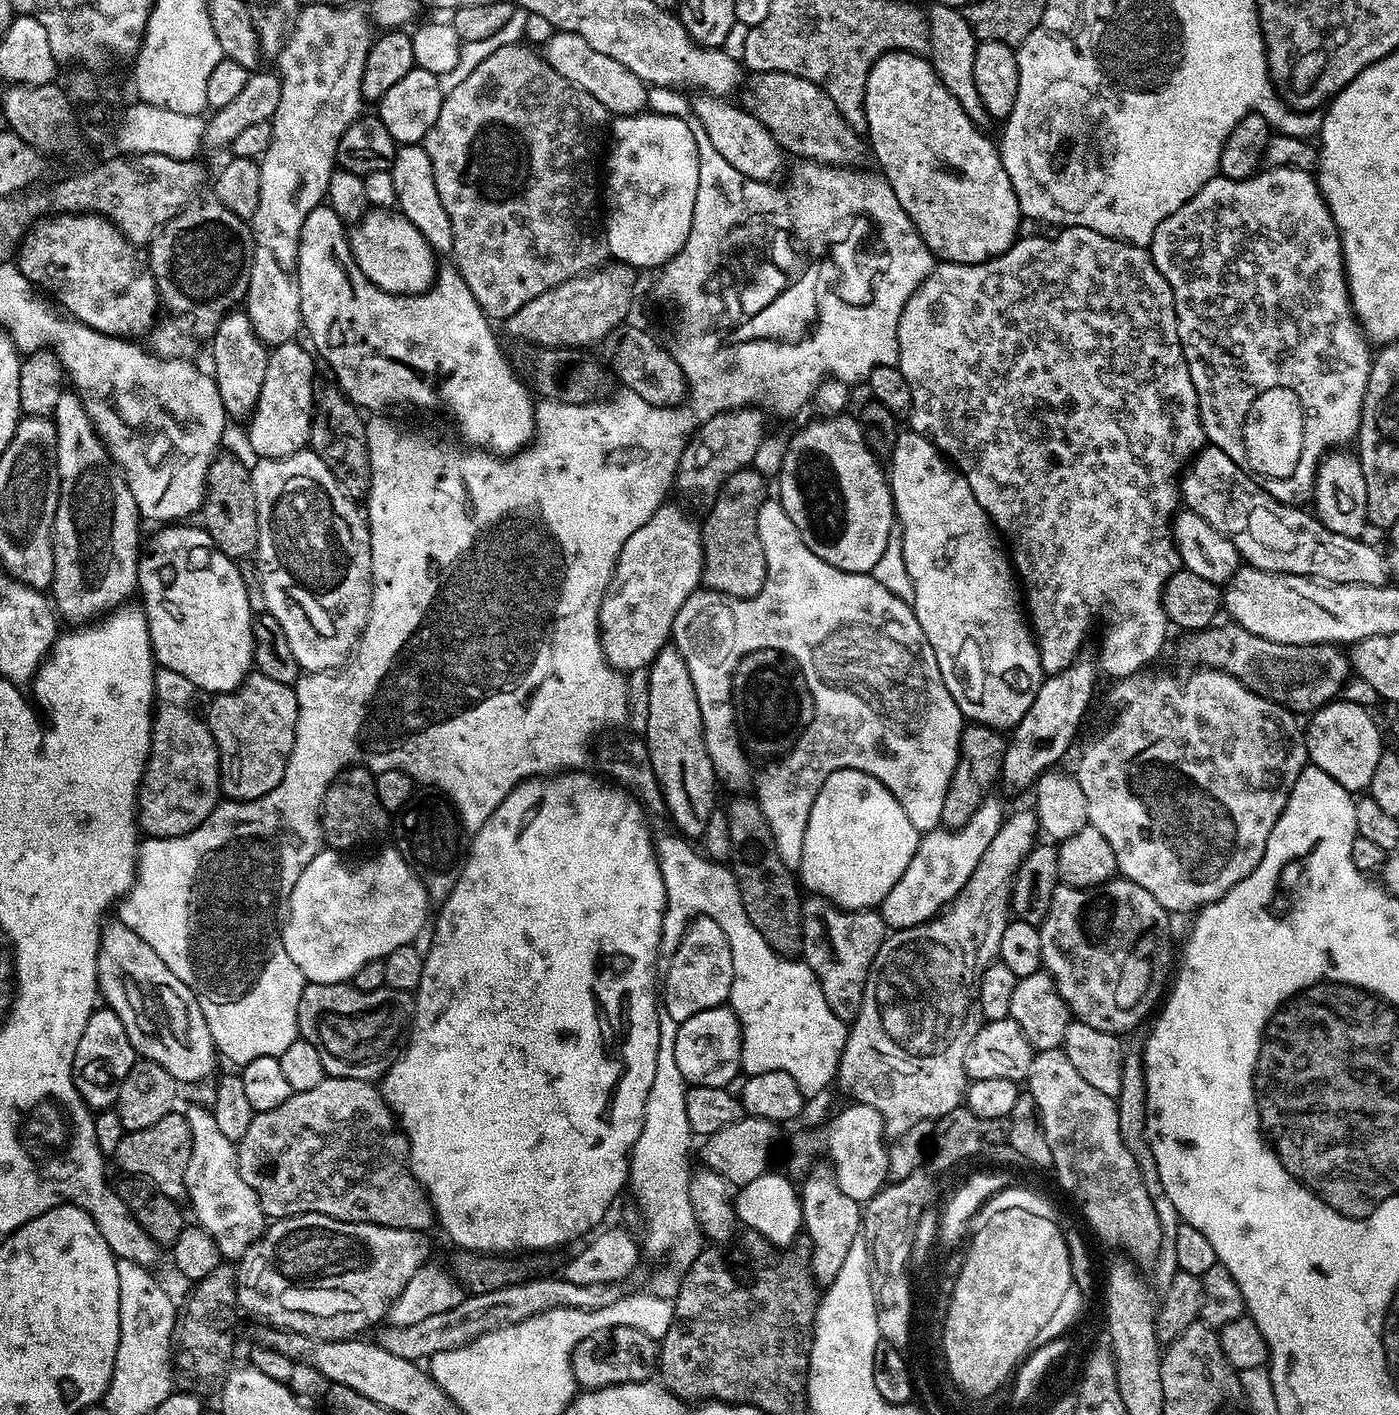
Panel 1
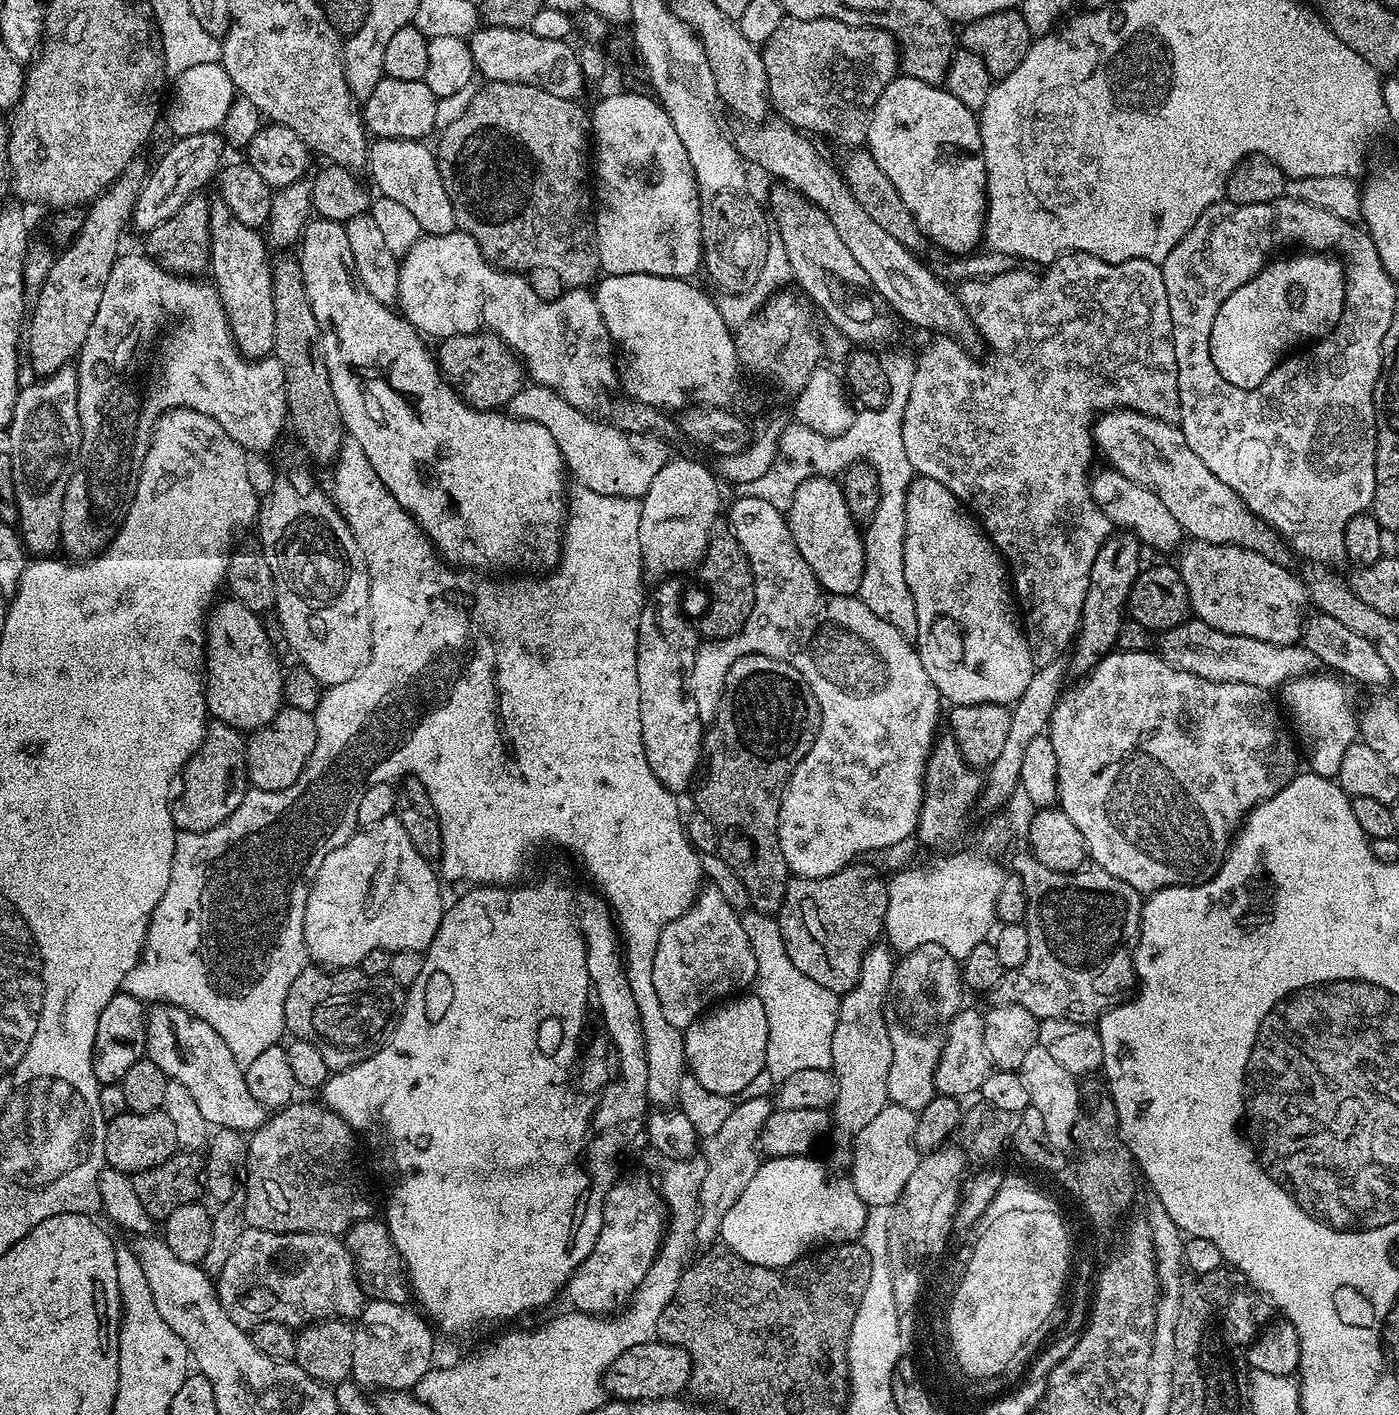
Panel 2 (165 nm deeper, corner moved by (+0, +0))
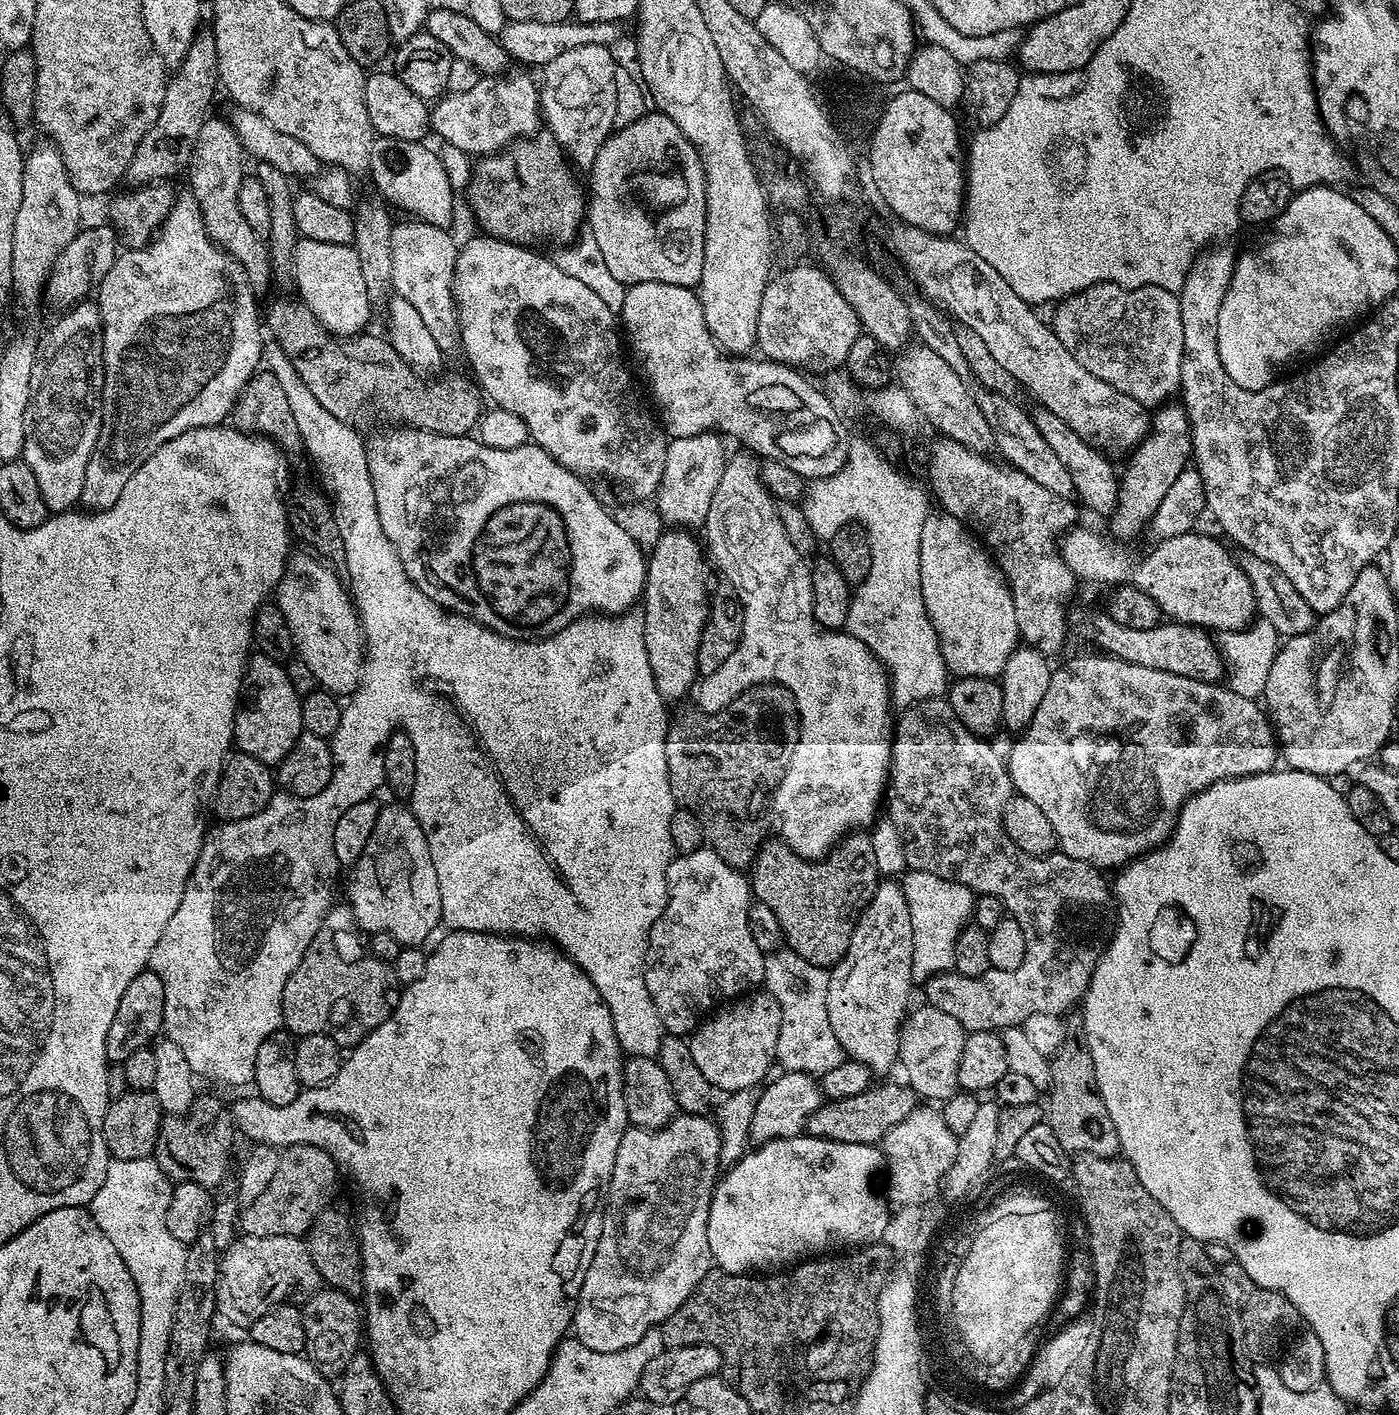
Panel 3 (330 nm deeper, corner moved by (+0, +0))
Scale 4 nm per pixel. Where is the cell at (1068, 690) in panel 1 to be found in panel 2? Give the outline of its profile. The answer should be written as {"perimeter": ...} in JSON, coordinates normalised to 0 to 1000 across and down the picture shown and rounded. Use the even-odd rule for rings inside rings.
{"perimeter":[[[801,375],[793,379],[791,383],[785,389],[785,394],[782,394],[782,400],[779,403],[778,416],[776,417],[776,423],[775,423],[775,430],[772,435],[772,442],[768,450],[768,454],[765,458],[765,461],[766,461],[766,469],[765,466],[766,474],[767,472],[768,474],[772,475],[771,476],[780,475],[784,468],[798,457],[798,452],[801,449],[801,443],[803,442],[803,438],[805,439],[806,420],[811,414],[813,407],[816,404],[815,389],[816,389],[816,385],[814,380],[813,380],[811,376],[807,375]]]}

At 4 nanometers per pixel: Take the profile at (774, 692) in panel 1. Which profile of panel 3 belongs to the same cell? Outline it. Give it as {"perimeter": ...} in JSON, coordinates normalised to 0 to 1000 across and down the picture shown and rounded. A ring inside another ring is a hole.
{"perimeter":[[[542,483],[534,486],[515,503],[495,503],[487,504],[484,509],[482,507],[476,519],[476,539],[483,567],[497,575],[505,599],[510,599],[523,613],[537,614],[543,599],[550,591],[550,563],[559,553],[572,521],[569,495],[558,483]]]}

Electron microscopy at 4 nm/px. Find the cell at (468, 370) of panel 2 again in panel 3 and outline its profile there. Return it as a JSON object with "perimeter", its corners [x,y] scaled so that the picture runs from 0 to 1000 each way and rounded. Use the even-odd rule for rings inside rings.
{"perimeter":[[[197,212],[192,216],[192,223],[190,220],[191,234],[192,232],[194,234],[194,240],[202,245],[205,252],[209,252],[210,261],[213,261],[213,267],[216,267],[222,278],[224,278],[224,281],[227,281],[227,284],[233,287],[236,293],[239,293],[239,295],[247,297],[252,301],[258,301],[268,293],[269,288],[283,297],[289,296],[289,300],[305,302],[307,305],[314,305],[315,308],[333,308],[341,302],[345,294],[344,281],[342,279],[341,272],[334,265],[301,267],[279,246],[277,240],[271,240],[269,237],[260,237],[261,236],[242,238],[230,231],[217,214],[209,212]]]}

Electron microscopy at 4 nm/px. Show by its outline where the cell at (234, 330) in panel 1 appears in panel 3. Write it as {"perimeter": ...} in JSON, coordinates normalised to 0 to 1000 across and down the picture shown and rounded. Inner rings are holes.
{"perimeter":[[[149,83],[147,85],[144,92],[142,92],[142,98],[137,104],[137,112],[133,117],[133,125],[134,124],[134,130],[136,137],[142,143],[143,151],[144,151],[144,157],[147,160],[149,168],[152,172],[157,176],[158,178],[163,179],[164,182],[177,195],[177,199],[181,204],[187,205],[195,197],[196,193],[194,186],[192,182],[191,172],[184,166],[182,165],[182,163],[179,163],[176,154],[173,154],[173,148],[170,146],[170,131],[173,131],[176,119],[174,119],[174,113],[176,114],[176,108],[174,103],[171,100],[171,96],[168,93],[165,87],[162,84],[154,85]]]}

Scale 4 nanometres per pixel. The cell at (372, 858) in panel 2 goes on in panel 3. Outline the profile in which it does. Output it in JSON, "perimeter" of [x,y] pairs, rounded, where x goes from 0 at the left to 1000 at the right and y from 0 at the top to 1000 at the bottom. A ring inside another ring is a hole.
{"perimeter":[[[272,570],[270,581],[267,581],[267,589],[264,589],[262,601],[259,601],[256,609],[251,611],[250,616],[252,620],[249,622],[247,638],[251,642],[254,652],[261,659],[282,660],[282,663],[284,663],[287,669],[300,669],[312,655],[315,655],[316,629],[313,629],[313,618],[307,606],[307,598],[305,595],[305,589],[297,576],[291,570]]]}

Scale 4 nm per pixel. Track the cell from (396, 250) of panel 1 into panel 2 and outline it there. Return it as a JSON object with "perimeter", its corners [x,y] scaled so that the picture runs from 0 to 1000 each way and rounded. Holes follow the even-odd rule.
{"perimeter":[[[328,163],[312,167],[303,165],[293,174],[286,187],[284,218],[289,225],[306,239],[332,237],[344,233],[353,235],[372,252],[377,265],[382,271],[396,275],[408,287],[420,293],[435,288],[435,279],[442,271],[442,254],[425,208],[417,204],[410,204],[397,212],[389,212],[381,205],[377,195],[362,192],[349,184],[336,165]]]}

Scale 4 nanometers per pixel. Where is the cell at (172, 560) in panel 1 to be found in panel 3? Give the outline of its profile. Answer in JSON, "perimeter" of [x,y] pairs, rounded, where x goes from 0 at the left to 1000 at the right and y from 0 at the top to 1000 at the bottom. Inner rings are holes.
{"perimeter":[[[188,462],[179,464],[177,475],[174,476],[173,497],[169,501],[166,522],[171,531],[179,533],[184,539],[199,541],[213,524],[216,513],[215,490],[212,490],[204,470]]]}

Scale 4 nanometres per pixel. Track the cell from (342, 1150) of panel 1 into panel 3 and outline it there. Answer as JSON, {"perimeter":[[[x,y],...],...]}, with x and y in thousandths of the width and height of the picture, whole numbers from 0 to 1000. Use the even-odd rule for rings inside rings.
{"perimeter":[[[211,808],[202,812],[199,827],[196,827],[196,833],[193,833],[193,838],[172,856],[171,870],[175,873],[217,874],[229,856],[238,850],[240,830],[240,822],[227,810]]]}

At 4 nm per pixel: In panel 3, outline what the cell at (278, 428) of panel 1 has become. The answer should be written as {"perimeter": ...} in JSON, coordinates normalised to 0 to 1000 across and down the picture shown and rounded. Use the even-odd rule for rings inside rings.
{"perimeter":[[[129,137],[125,139],[121,153],[117,155],[113,166],[108,172],[104,173],[103,175],[86,177],[84,180],[78,193],[71,201],[71,208],[71,229],[74,232],[73,236],[74,259],[71,276],[71,306],[70,312],[64,321],[64,327],[61,329],[61,341],[59,341],[59,349],[57,350],[57,356],[63,360],[74,360],[81,358],[81,355],[84,355],[87,346],[90,346],[90,341],[93,341],[93,338],[99,332],[99,329],[102,329],[102,327],[104,327],[104,324],[109,322],[117,314],[127,310],[127,307],[137,302],[154,302],[159,300],[165,295],[166,288],[168,287],[169,281],[173,278],[176,270],[179,270],[179,267],[187,259],[189,245],[189,241],[186,240],[187,223],[187,221],[186,223],[183,221],[184,207],[178,201],[177,194],[174,191],[170,192],[169,187],[167,186],[163,179],[158,178],[152,172],[147,160],[144,157],[142,143],[137,137],[132,137],[132,139]]]}

